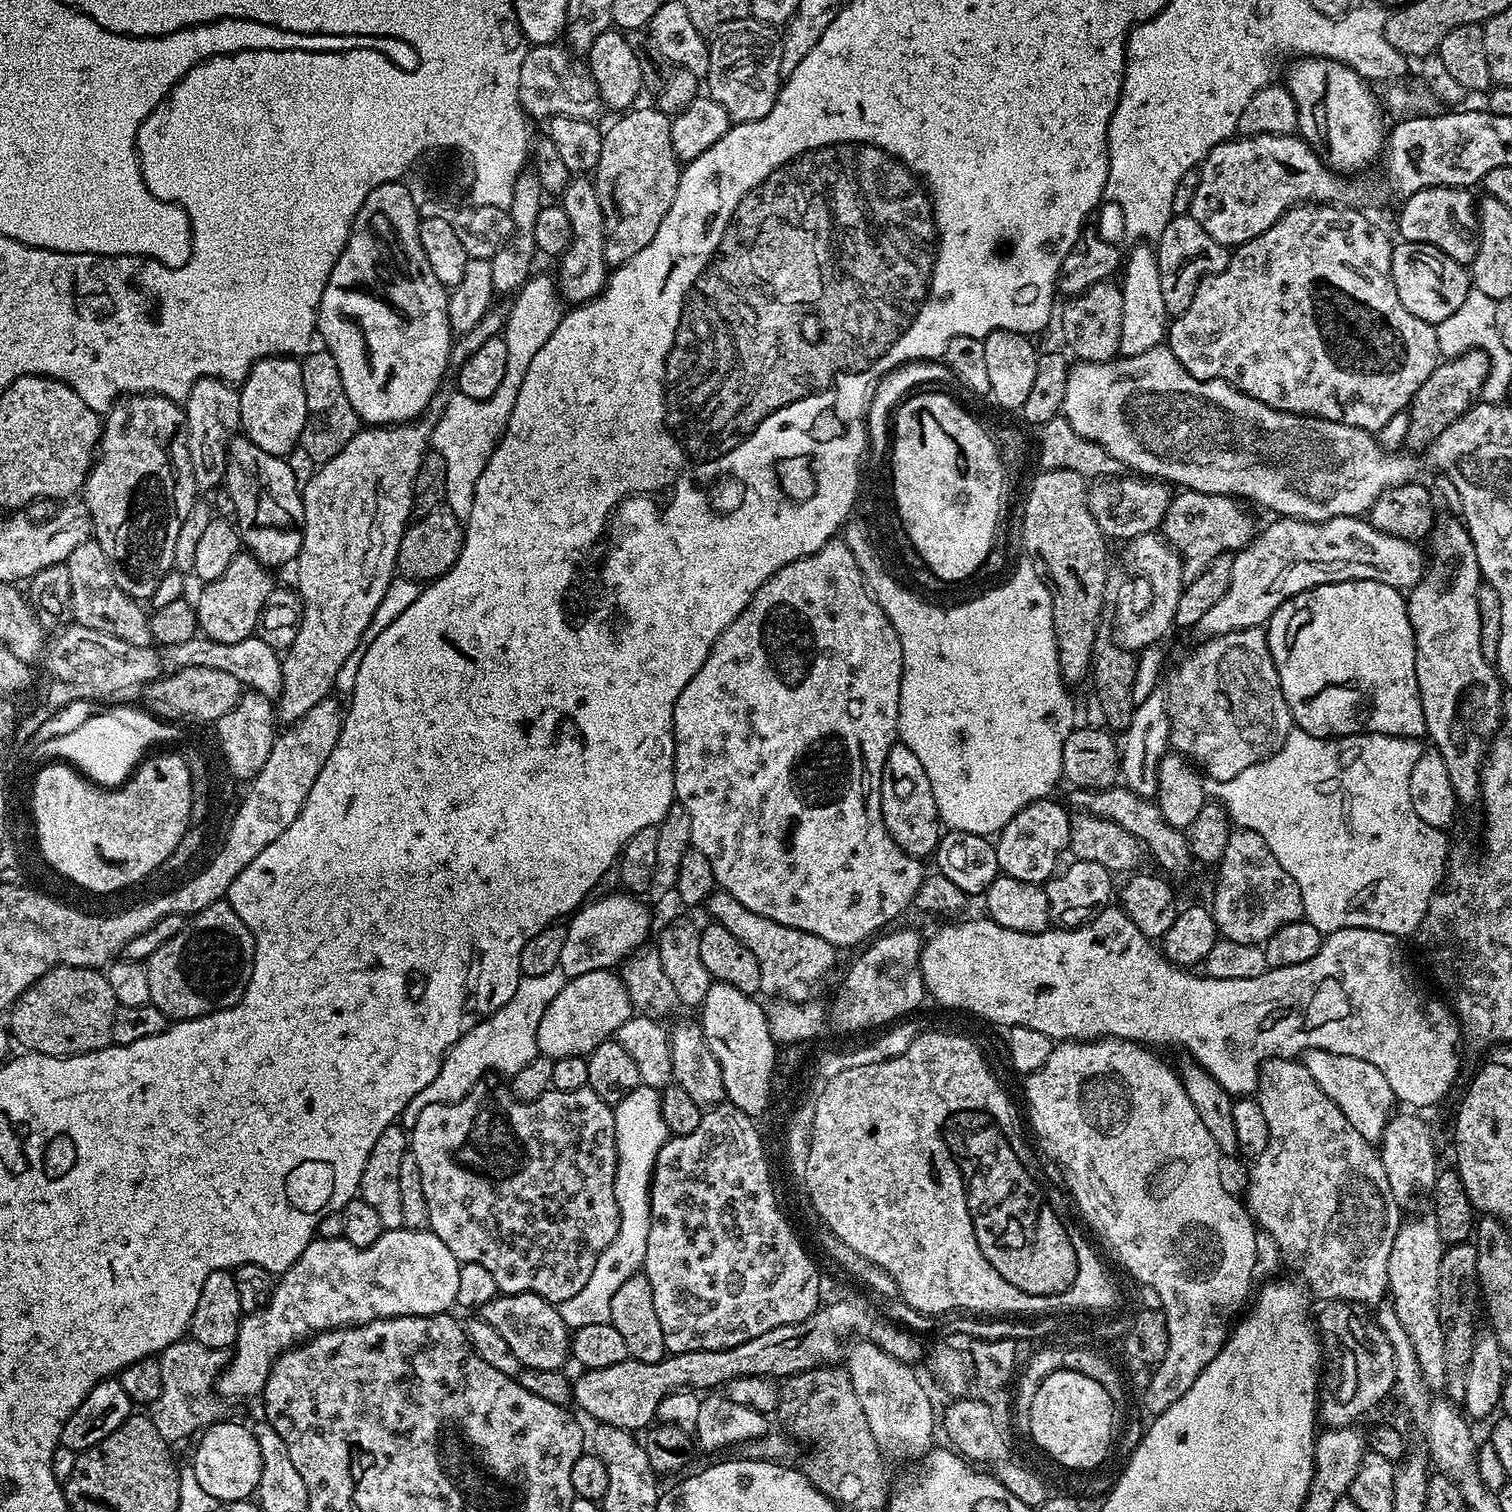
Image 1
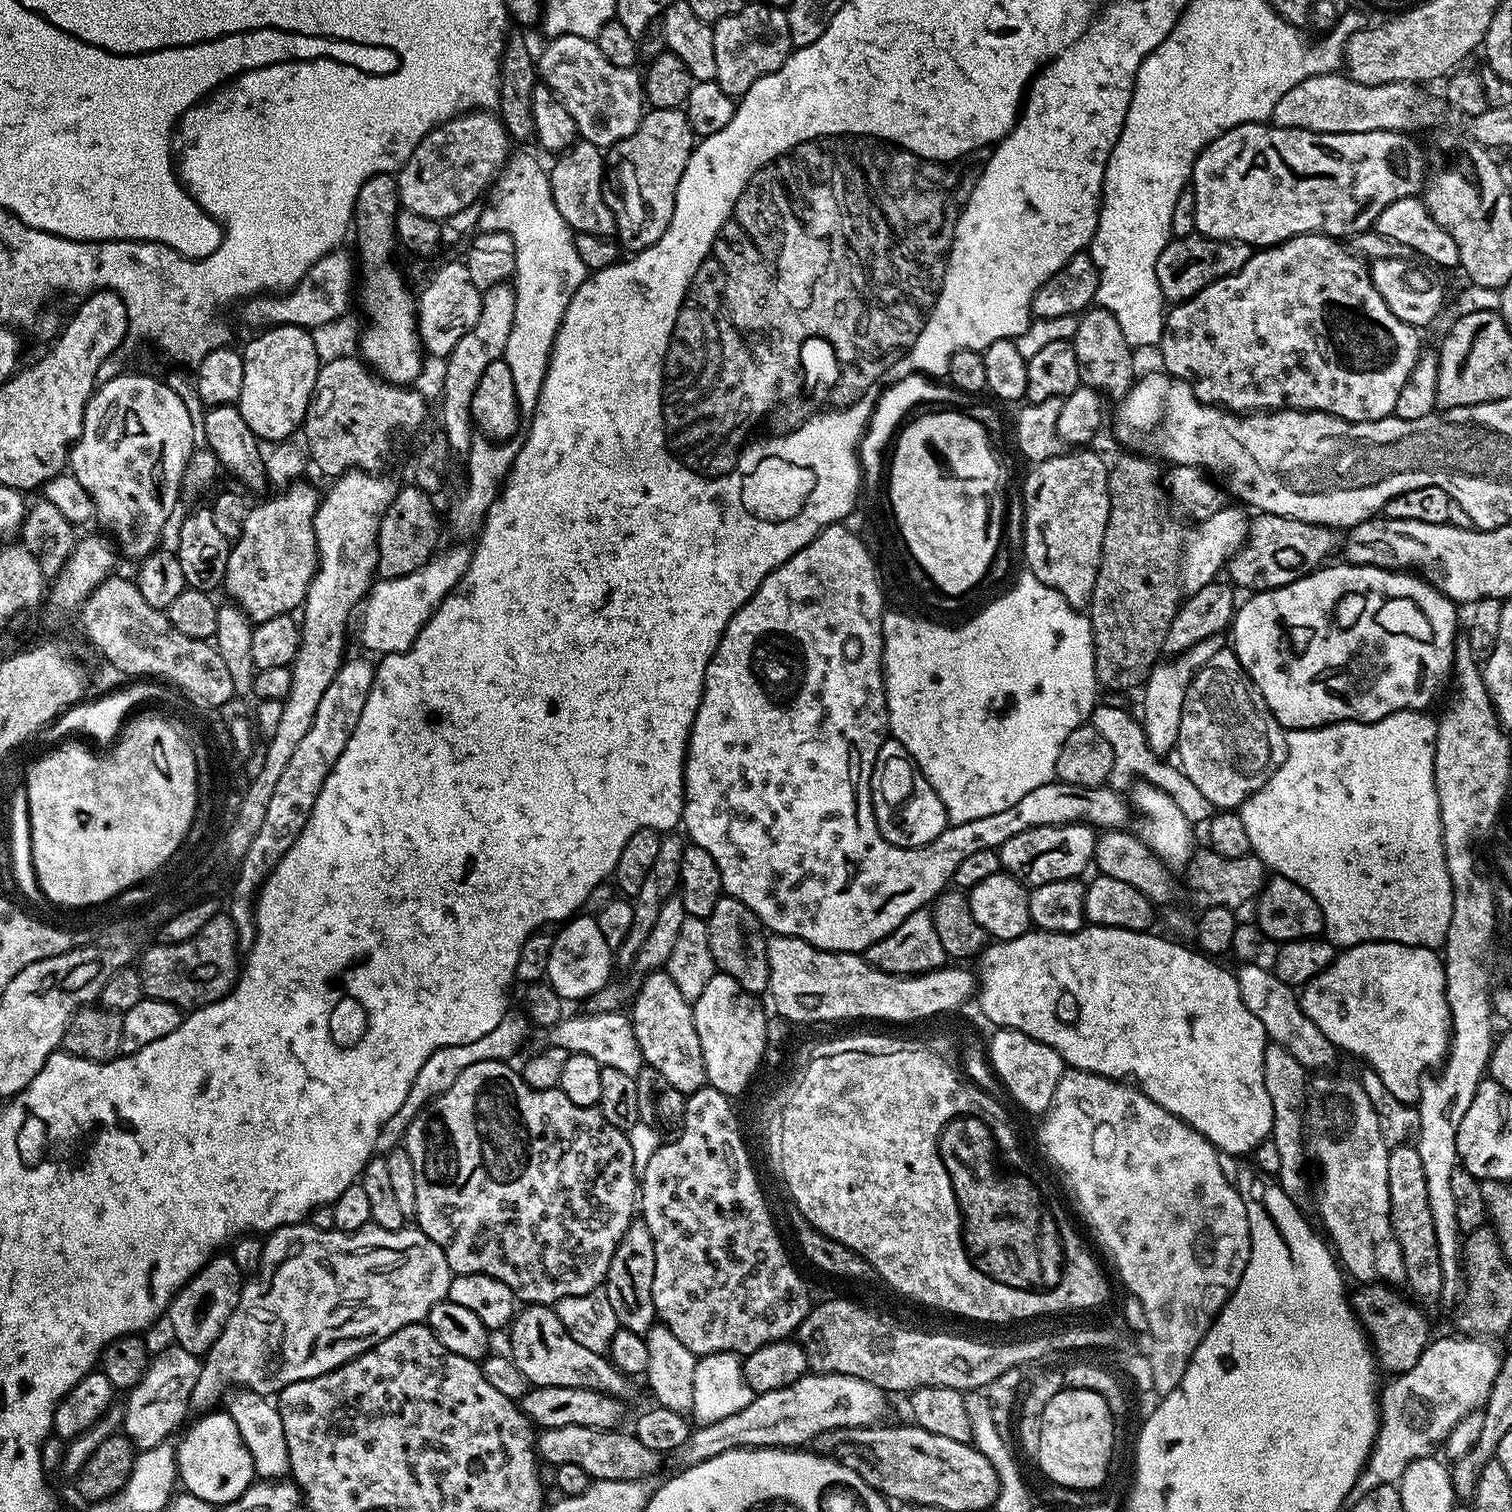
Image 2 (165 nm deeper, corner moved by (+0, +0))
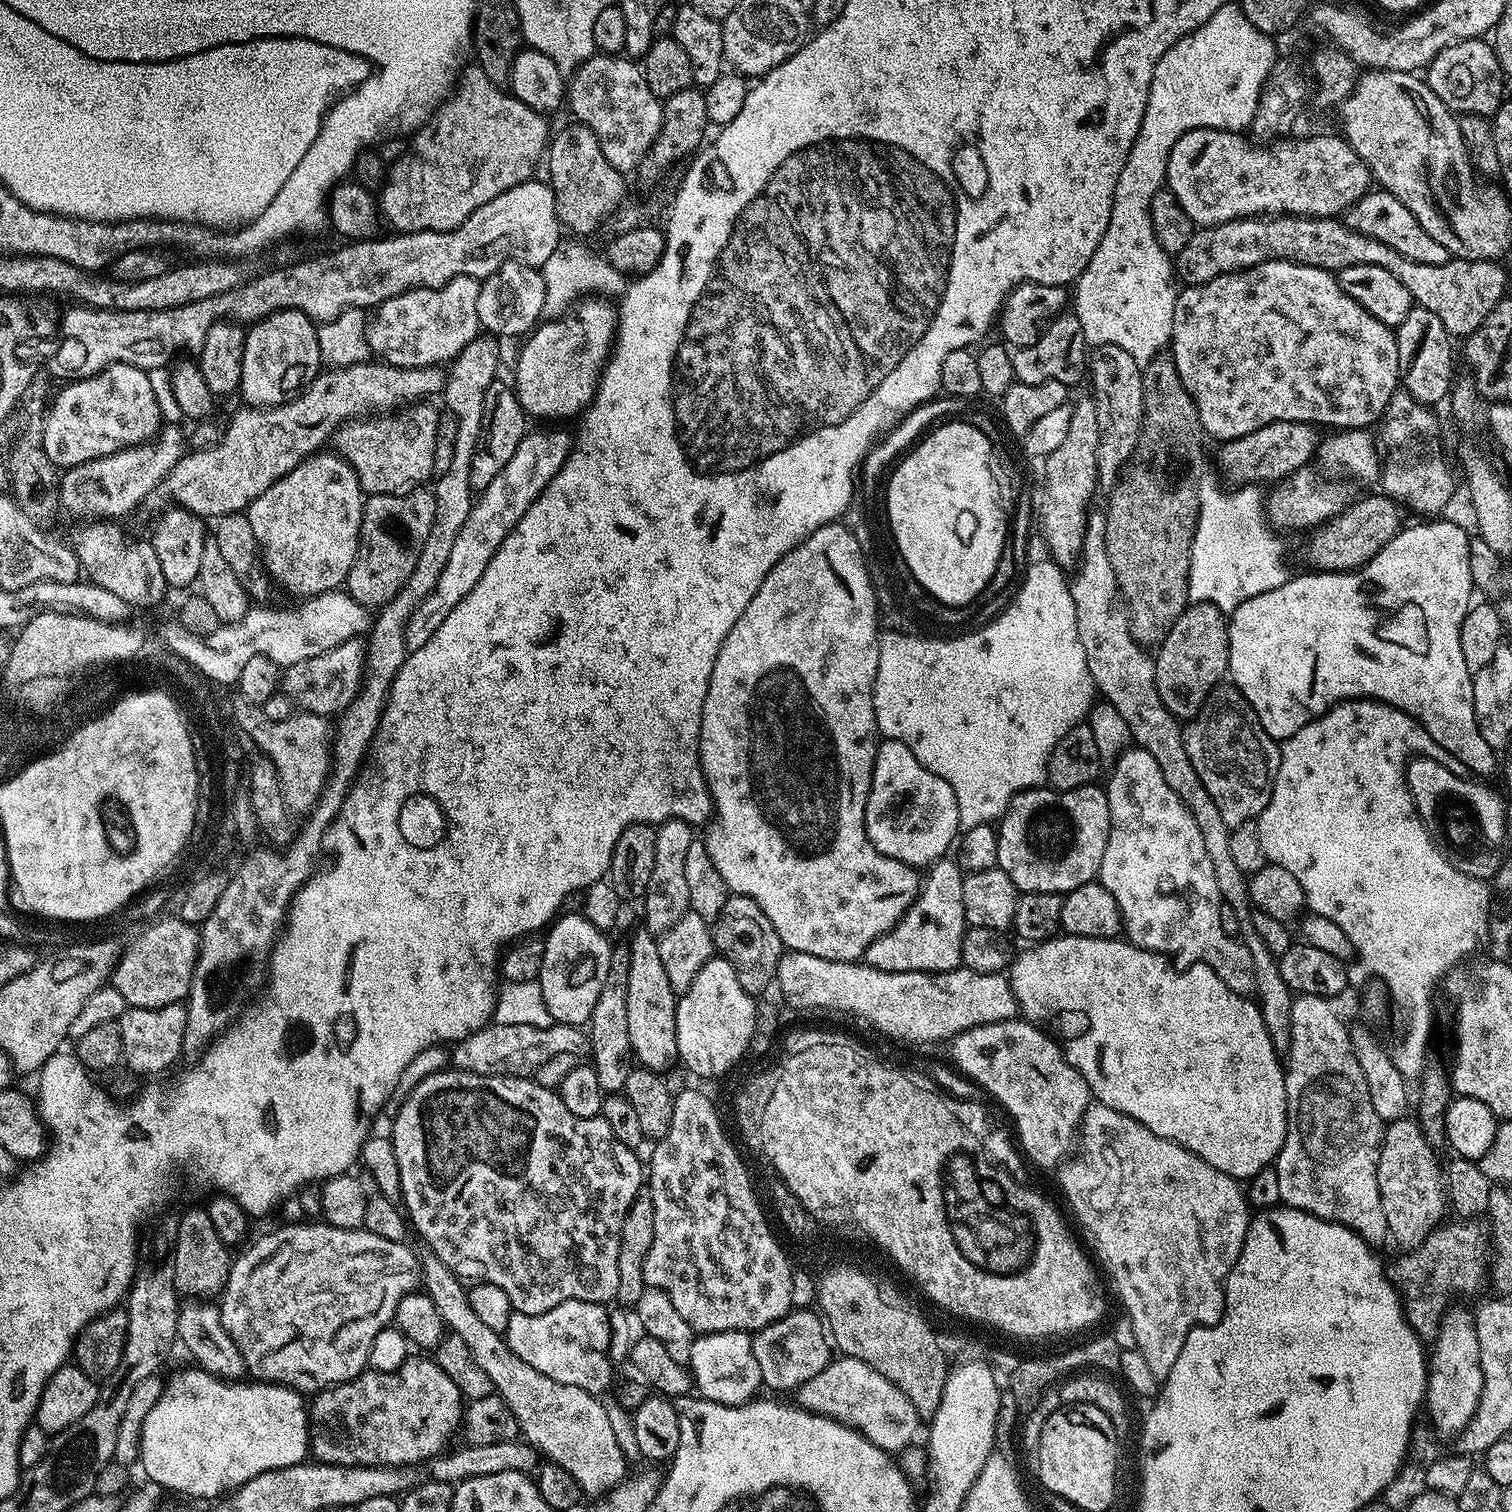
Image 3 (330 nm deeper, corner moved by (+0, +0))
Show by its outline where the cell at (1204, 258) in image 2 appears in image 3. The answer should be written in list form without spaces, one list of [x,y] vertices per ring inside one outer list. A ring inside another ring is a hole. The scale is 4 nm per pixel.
[[[1274,216],[1271,218],[1245,218],[1231,220],[1225,224],[1210,224],[1200,226],[1193,231],[1190,242],[1174,257],[1174,272],[1177,277],[1188,286],[1205,284],[1214,278],[1224,276],[1228,272],[1243,272],[1246,268],[1256,268],[1267,260],[1288,260],[1292,264],[1302,266],[1314,266],[1327,272],[1337,274],[1348,266],[1380,266],[1388,270],[1394,277],[1406,286],[1406,290],[1412,295],[1413,301],[1418,302],[1419,307],[1430,310],[1442,322],[1449,336],[1453,338],[1465,338],[1478,330],[1484,324],[1487,315],[1490,314],[1501,299],[1509,291],[1508,276],[1504,273],[1503,263],[1495,260],[1458,260],[1450,258],[1444,264],[1423,264],[1414,262],[1402,254],[1398,254],[1390,246],[1386,246],[1377,240],[1369,240],[1367,236],[1360,236],[1348,227],[1343,219],[1330,216]]]

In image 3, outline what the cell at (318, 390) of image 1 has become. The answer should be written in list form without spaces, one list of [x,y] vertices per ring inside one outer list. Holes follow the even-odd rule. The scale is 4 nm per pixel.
[[[417,402],[395,414],[357,418],[340,425],[332,434],[331,447],[356,471],[365,493],[407,492],[434,476],[434,434],[440,412],[432,402]]]

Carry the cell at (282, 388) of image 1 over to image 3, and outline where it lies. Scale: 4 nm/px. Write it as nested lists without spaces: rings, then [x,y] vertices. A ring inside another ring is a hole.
[[[286,308],[281,312],[270,314],[264,320],[255,321],[247,329],[244,338],[244,357],[242,358],[242,378],[239,395],[244,395],[243,403],[254,408],[273,408],[290,402],[300,395],[315,376],[322,371],[319,352],[319,334],[317,325],[306,314],[295,308]]]

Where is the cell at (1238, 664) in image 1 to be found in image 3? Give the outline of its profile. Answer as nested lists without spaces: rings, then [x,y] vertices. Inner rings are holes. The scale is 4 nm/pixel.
[[[1221,683],[1212,689],[1202,710],[1183,733],[1186,754],[1190,754],[1202,786],[1210,790],[1210,798],[1214,798],[1214,806],[1218,806],[1229,830],[1259,818],[1272,800],[1281,745],[1262,730],[1262,722],[1258,722],[1250,702],[1231,683]]]

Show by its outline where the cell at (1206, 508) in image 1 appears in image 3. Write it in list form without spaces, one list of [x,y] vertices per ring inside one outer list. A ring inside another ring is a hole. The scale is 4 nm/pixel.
[[[1364,496],[1361,500],[1349,503],[1340,515],[1333,517],[1330,522],[1323,523],[1311,533],[1308,546],[1304,552],[1313,564],[1313,569],[1321,572],[1354,572],[1363,568],[1400,532],[1402,509],[1389,496]]]

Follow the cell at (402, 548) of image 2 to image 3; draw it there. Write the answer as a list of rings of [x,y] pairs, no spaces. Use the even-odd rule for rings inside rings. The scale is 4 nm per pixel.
[[[409,490],[369,495],[364,502],[360,527],[360,549],[346,581],[346,591],[359,604],[376,610],[389,604],[418,563],[418,554],[426,546],[430,526],[434,522],[434,498],[431,491]]]

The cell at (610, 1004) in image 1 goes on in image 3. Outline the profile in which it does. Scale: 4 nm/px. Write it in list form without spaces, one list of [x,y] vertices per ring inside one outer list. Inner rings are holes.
[[[666,820],[656,828],[658,850],[654,850],[654,870],[650,877],[650,886],[642,898],[644,904],[643,925],[652,931],[652,935],[659,938],[665,936],[678,922],[678,918],[685,916],[690,902],[689,885],[686,883],[685,867],[686,854],[694,839],[694,828],[685,820]]]

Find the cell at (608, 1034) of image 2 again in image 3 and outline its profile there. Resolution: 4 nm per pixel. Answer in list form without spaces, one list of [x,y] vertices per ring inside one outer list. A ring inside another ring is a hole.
[[[490,1022],[474,1034],[457,1041],[450,1052],[451,1065],[459,1071],[482,1074],[483,1076],[531,1077],[538,1066],[560,1053],[581,1053],[588,1040],[583,1031],[573,1024],[557,1024],[542,1028],[525,1026],[522,1023],[497,1024]]]

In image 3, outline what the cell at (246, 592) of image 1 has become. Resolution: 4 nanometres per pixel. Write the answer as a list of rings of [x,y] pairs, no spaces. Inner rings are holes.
[[[321,450],[309,456],[307,460],[301,462],[294,470],[290,470],[281,480],[274,482],[270,486],[270,490],[266,490],[258,498],[254,498],[254,502],[249,504],[246,509],[246,515],[250,518],[250,526],[254,529],[254,538],[258,538],[263,571],[267,572],[275,583],[277,580],[286,591],[300,596],[296,598],[307,598],[309,596],[317,596],[323,592],[337,591],[347,581],[350,570],[356,561],[358,550],[360,549],[360,527],[362,526],[362,518],[364,517],[365,499],[366,493],[360,487],[360,483],[356,477],[356,471],[349,466],[343,457],[332,450]]]

